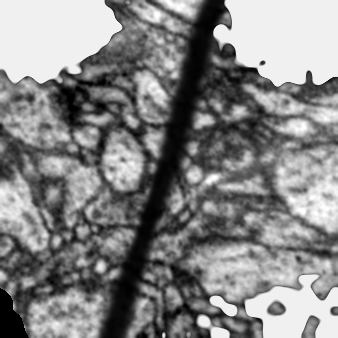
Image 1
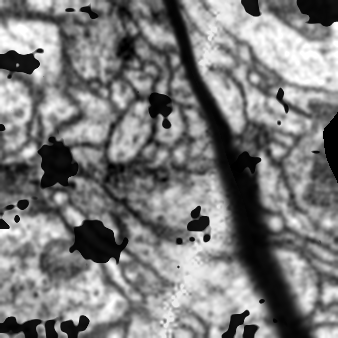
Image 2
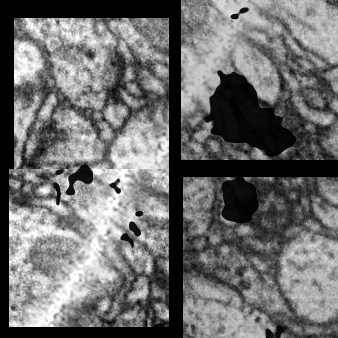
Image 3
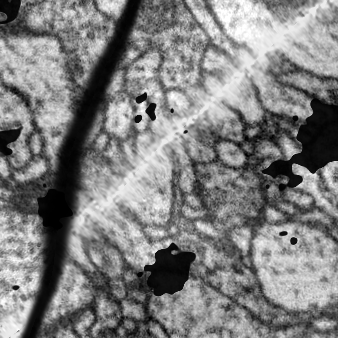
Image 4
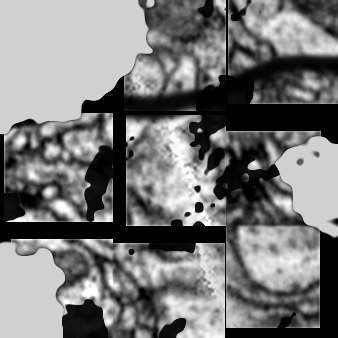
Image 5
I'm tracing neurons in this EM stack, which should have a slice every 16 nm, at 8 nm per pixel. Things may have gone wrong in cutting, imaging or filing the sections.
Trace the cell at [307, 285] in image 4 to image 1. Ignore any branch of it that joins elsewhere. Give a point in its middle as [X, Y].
[332, 188]

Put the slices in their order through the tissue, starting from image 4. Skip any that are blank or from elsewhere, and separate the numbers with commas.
4, 2, 5, 1, 3

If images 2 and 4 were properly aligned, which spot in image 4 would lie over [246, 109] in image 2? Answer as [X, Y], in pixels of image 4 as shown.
[259, 96]

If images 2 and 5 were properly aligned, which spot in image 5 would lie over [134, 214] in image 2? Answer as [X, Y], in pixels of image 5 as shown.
[140, 201]

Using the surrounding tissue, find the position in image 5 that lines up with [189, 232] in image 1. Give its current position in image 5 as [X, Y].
[177, 269]

